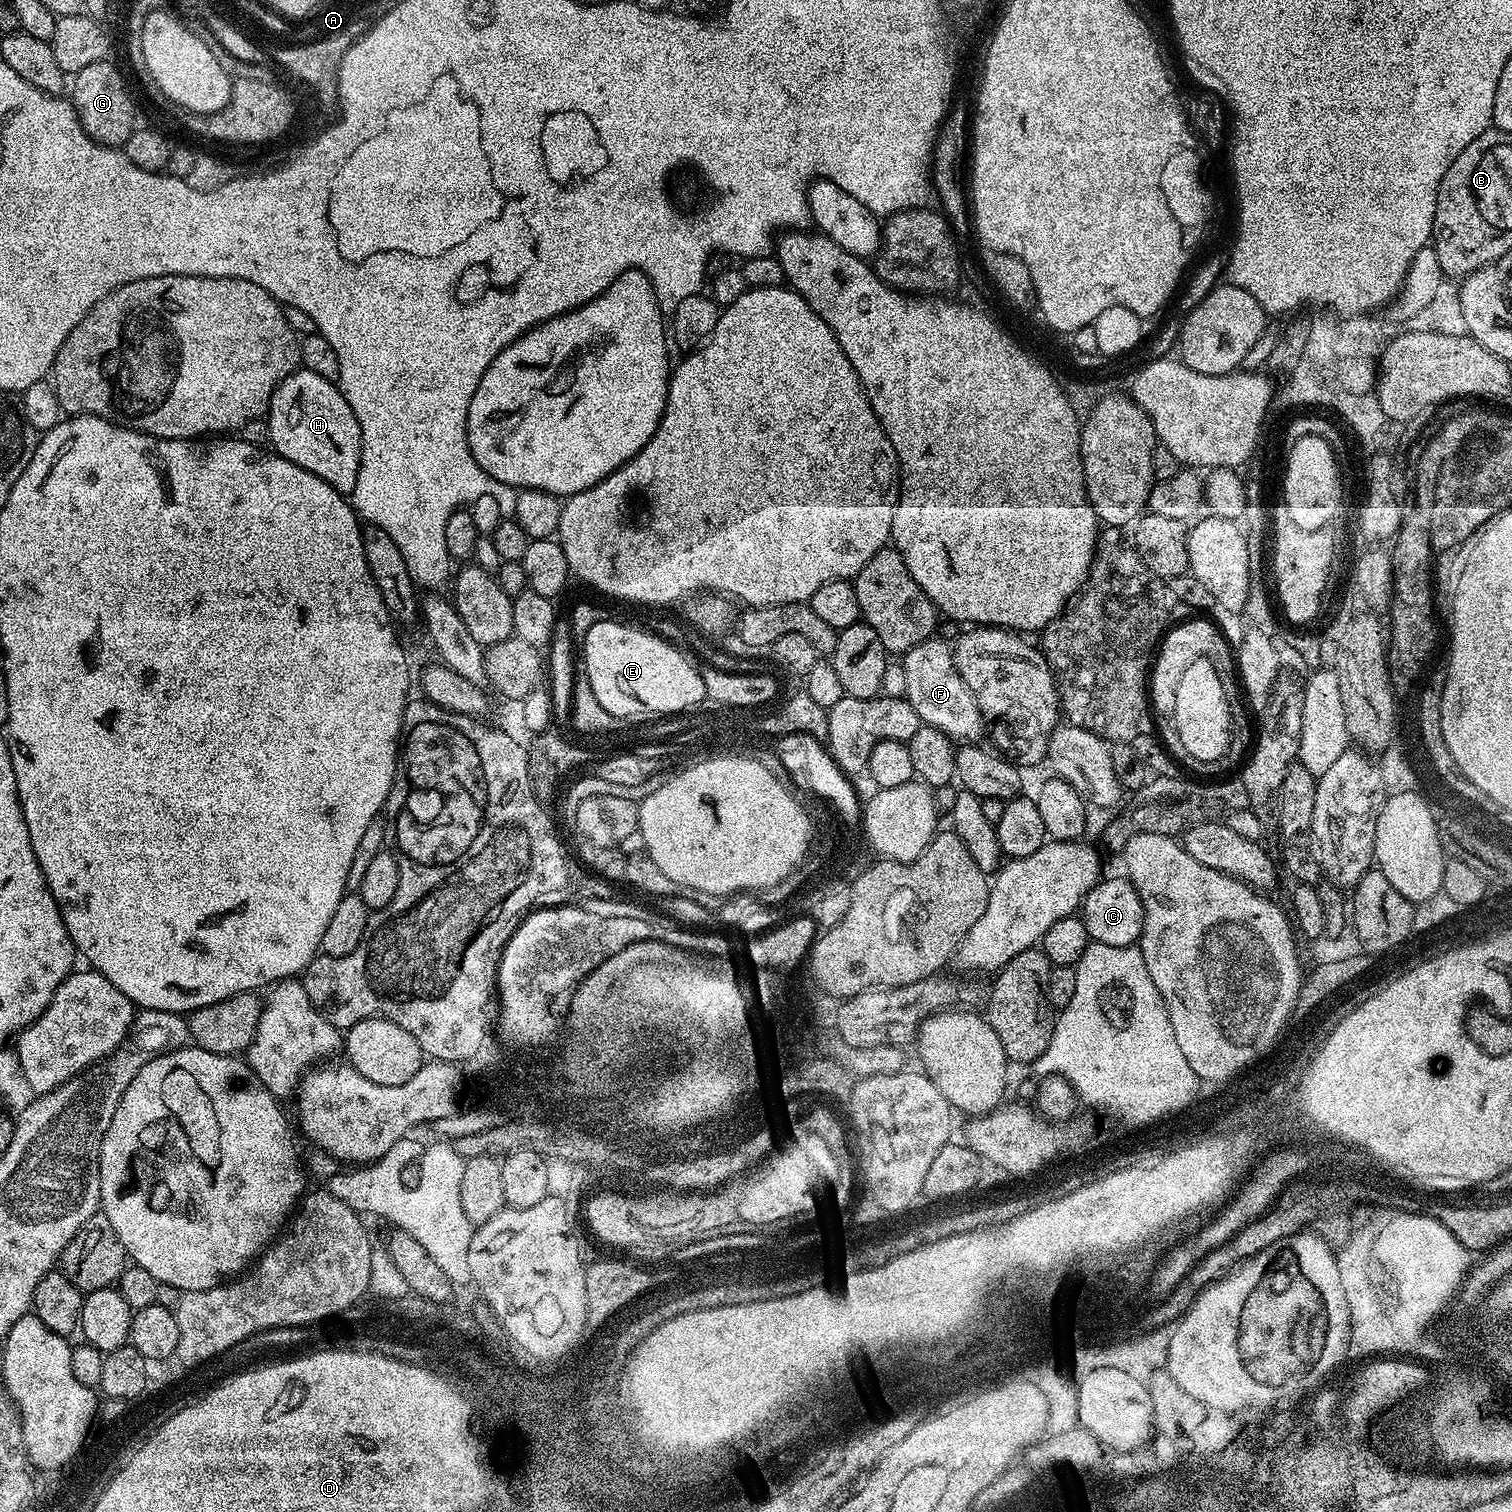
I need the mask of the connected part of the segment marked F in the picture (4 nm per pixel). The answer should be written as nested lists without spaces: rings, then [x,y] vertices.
[[[933,638],[926,642],[918,642],[909,652],[903,653],[902,663],[906,672],[905,697],[918,710],[921,725],[942,730],[953,742],[976,742],[981,738],[986,725],[986,717],[980,713],[978,702],[962,682],[962,674],[958,674],[956,663],[952,657],[949,641]]]

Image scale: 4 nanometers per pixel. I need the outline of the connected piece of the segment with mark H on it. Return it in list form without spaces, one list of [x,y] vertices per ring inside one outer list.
[[[307,370],[291,372],[274,390],[266,413],[268,439],[275,455],[318,474],[334,490],[350,494],[358,482],[360,465],[360,427],[350,402],[333,381]]]

